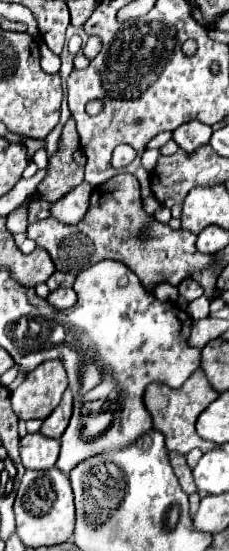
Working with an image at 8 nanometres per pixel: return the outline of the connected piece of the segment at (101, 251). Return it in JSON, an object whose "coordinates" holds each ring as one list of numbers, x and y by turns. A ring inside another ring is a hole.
{"coordinates":[[119,173,107,183,93,189,91,207,83,221,75,225,65,225,53,217,37,221,27,227,27,237,43,247,57,271,79,275,83,269,111,259,127,265,143,283,147,291,157,283,177,285,195,269,205,269,213,263,211,255,199,253,195,249,195,235,189,231,173,231,169,225,157,223,151,215,143,211,139,181,129,173]]}

